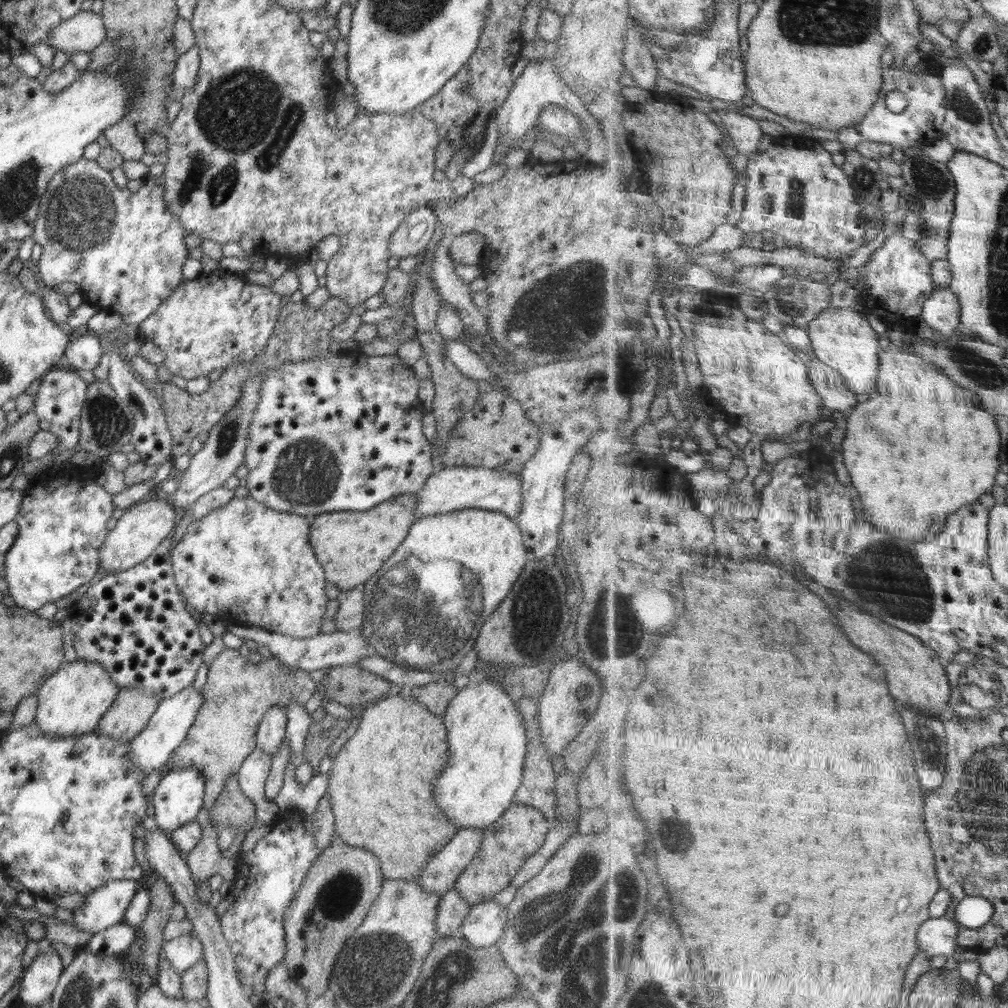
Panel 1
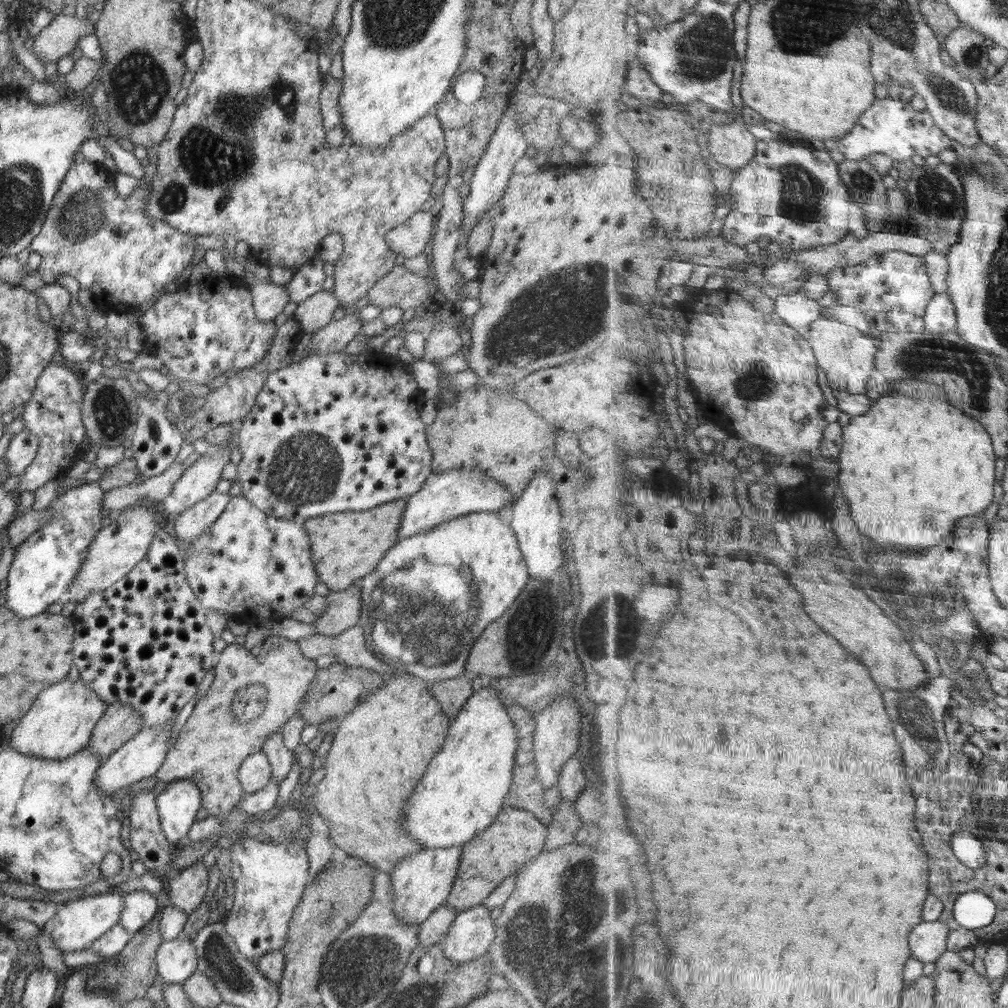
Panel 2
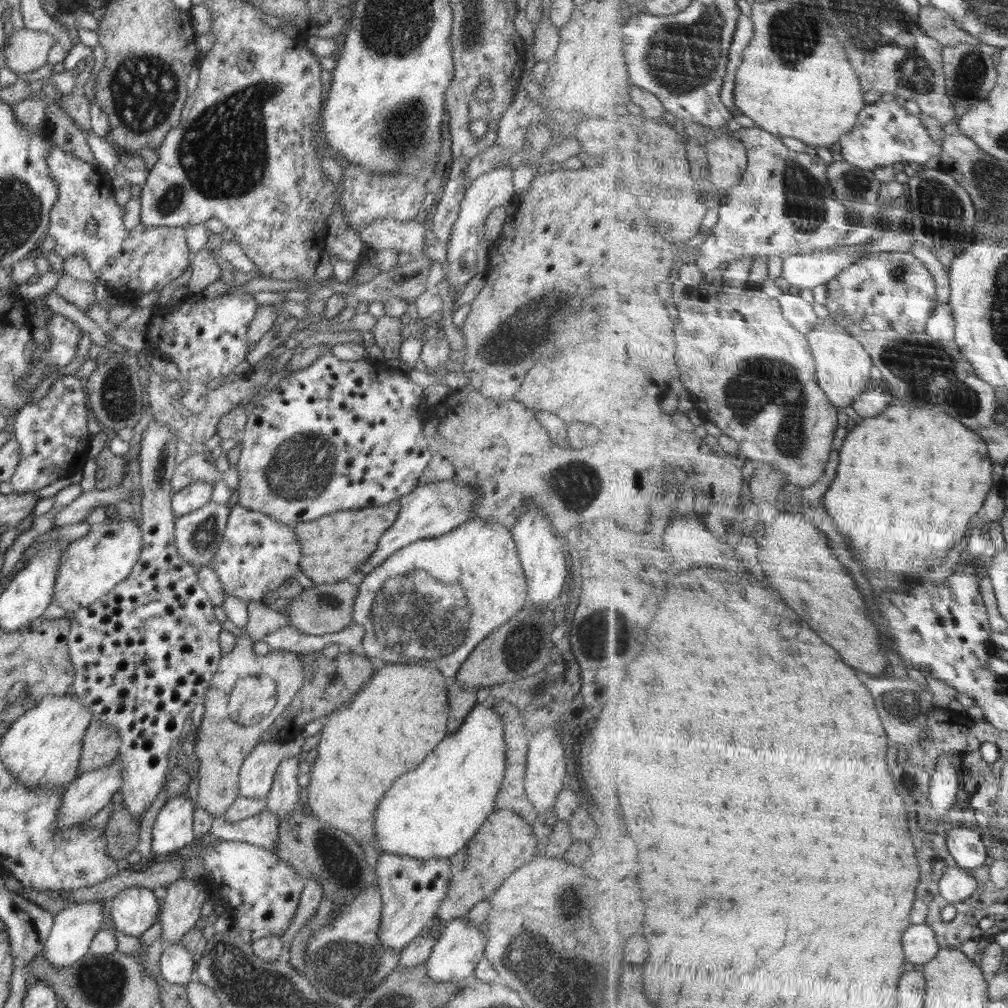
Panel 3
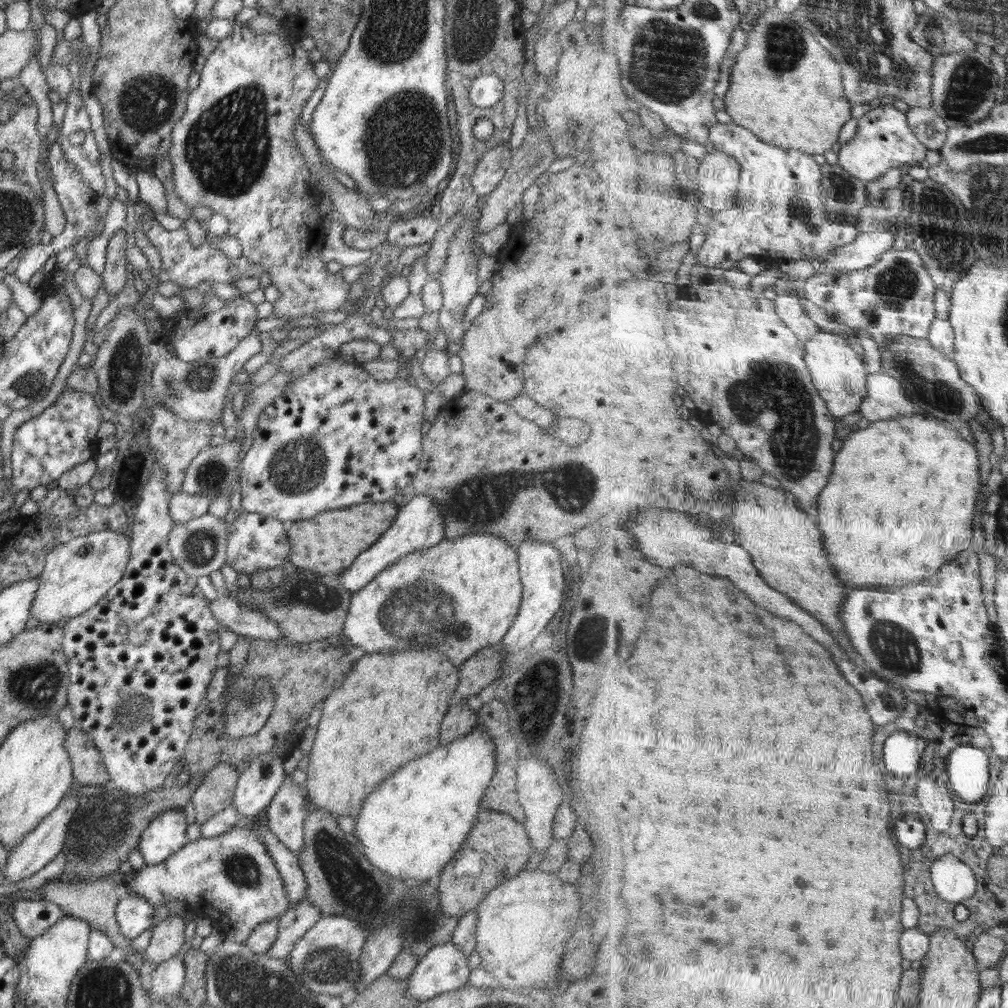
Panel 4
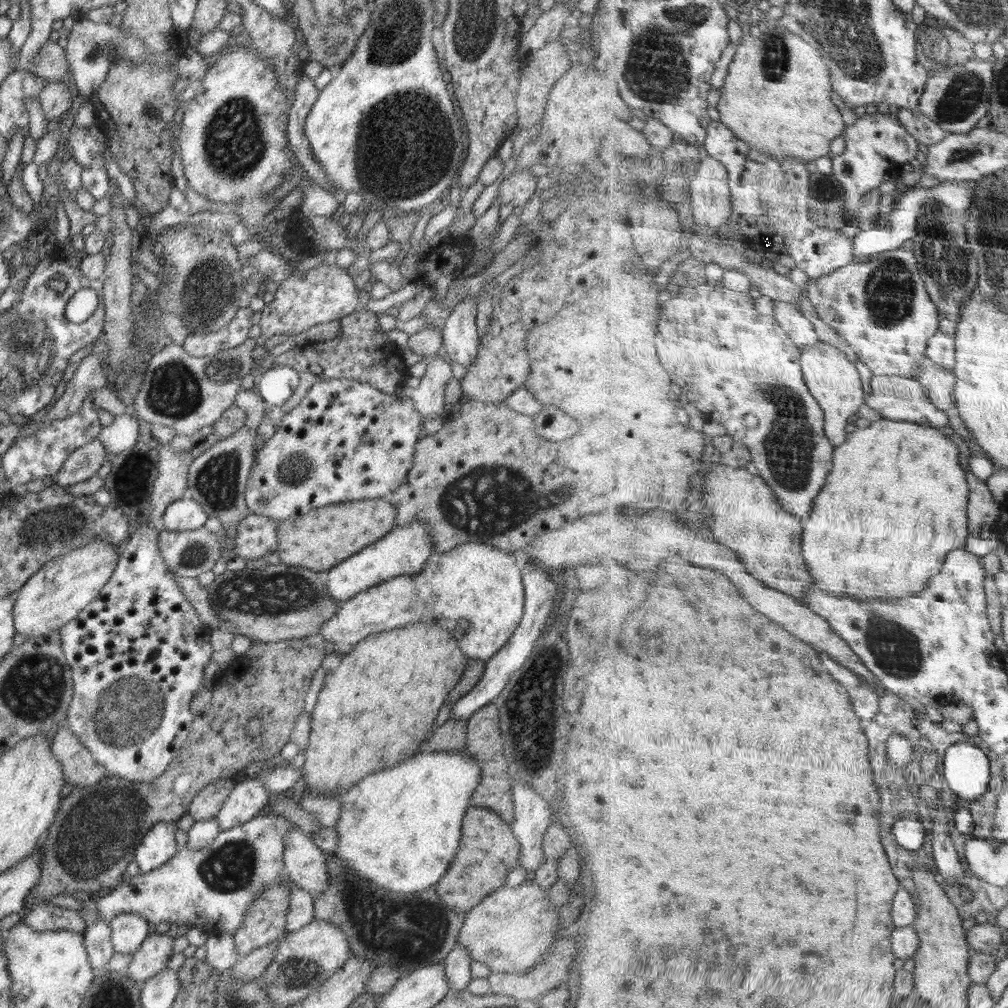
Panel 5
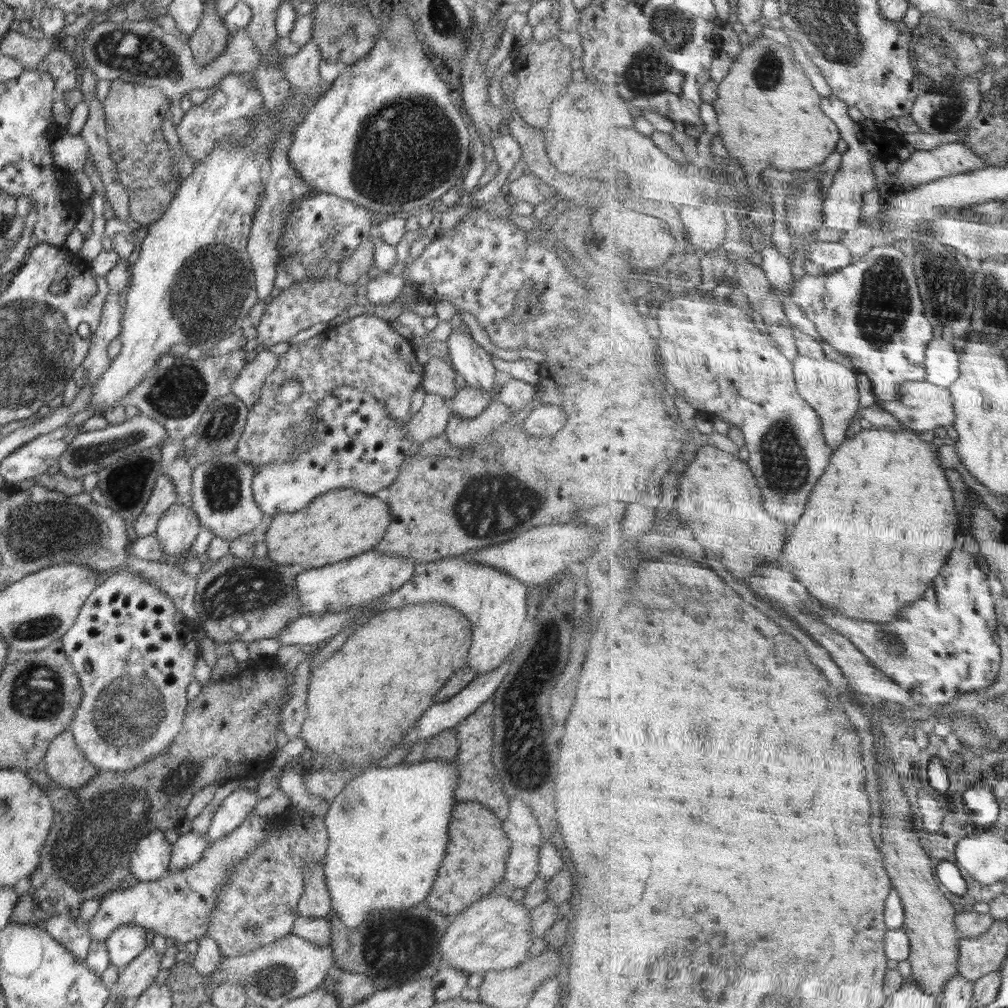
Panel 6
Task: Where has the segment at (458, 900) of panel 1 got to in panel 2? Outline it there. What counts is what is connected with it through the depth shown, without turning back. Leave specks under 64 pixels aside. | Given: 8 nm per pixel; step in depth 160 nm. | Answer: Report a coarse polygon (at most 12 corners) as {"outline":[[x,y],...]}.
{"outline":[[444,903],[418,927],[420,947],[441,945],[457,914]]}

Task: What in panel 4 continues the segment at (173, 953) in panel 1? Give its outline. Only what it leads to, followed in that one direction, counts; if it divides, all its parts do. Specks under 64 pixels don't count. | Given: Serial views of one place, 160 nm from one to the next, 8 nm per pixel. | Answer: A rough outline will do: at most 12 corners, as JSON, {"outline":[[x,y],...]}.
{"outline":[[180,956],[155,966],[148,996],[168,1003],[185,984]]}

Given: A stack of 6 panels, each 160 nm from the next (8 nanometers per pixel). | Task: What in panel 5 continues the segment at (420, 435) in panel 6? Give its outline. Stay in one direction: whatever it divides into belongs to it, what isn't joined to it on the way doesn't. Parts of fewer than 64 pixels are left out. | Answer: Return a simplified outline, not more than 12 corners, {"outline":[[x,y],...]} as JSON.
{"outline":[[443,354],[427,360],[418,388],[402,386],[422,418],[443,416],[453,378]]}

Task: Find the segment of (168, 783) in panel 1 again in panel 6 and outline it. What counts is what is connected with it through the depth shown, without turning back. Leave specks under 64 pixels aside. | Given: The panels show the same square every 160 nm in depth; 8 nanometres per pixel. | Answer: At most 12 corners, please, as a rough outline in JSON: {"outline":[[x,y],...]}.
{"outline":[[151,830],[136,845],[130,871],[139,882],[163,878],[171,844]]}

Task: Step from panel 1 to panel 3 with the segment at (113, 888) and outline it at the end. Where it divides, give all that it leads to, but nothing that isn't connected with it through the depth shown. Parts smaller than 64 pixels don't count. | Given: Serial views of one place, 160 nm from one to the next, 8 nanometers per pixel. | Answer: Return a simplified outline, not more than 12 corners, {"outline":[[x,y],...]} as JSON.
{"outline":[[67,903],[42,952],[56,968],[89,954],[103,906]]}

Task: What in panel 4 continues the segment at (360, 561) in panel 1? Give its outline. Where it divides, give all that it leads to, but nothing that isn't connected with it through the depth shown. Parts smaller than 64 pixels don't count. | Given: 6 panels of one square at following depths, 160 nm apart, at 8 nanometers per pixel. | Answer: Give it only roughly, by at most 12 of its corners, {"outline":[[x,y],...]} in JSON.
{"outline":[[390,500],[288,524],[289,561],[339,578],[392,526]]}

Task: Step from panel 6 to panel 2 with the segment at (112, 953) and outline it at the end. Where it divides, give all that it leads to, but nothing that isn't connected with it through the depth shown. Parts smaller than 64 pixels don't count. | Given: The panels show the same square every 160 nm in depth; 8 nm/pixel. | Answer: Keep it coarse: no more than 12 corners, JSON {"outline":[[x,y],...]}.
{"outline":[[126,894],[120,926],[130,934],[156,918],[163,899]]}

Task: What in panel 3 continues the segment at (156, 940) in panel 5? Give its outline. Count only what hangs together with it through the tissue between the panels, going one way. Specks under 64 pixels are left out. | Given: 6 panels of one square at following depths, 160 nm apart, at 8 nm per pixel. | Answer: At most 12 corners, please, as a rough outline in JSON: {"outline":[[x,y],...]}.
{"outline":[[179,879],[166,886],[158,922],[167,946],[200,919],[207,888]]}

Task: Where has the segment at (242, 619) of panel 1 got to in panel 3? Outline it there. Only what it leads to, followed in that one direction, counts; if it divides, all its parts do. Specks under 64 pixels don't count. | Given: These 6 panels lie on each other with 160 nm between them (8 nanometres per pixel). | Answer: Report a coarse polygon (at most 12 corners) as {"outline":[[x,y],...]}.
{"outline":[[236,504],[209,567],[262,601],[300,569],[291,526]]}

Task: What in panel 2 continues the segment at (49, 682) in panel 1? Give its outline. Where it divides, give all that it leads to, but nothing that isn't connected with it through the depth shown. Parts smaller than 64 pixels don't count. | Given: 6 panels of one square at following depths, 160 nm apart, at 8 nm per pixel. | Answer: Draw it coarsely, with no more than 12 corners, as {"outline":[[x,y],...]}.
{"outline":[[80,678],[38,693],[9,737],[48,760],[89,743],[107,705]]}

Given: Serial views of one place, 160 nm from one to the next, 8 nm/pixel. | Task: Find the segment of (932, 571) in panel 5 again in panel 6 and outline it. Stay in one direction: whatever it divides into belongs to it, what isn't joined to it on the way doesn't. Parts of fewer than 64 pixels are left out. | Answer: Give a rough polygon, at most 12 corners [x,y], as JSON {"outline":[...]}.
{"outline":[[940,442],[835,451],[784,555],[833,611],[897,621],[961,518]]}

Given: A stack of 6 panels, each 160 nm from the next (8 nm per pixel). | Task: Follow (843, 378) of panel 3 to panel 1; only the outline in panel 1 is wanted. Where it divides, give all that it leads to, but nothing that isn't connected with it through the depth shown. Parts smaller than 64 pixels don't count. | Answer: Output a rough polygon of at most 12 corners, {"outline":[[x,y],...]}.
{"outline":[[832,308],[808,330],[850,390],[879,388],[880,334],[866,311]]}

